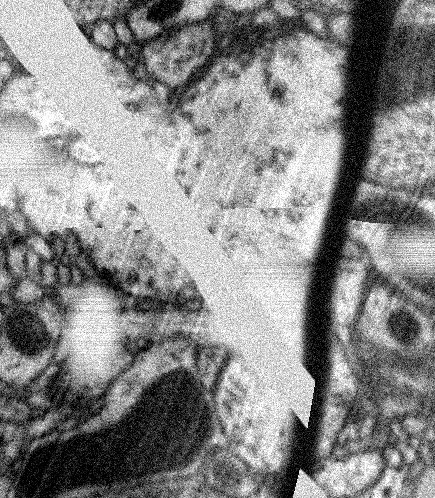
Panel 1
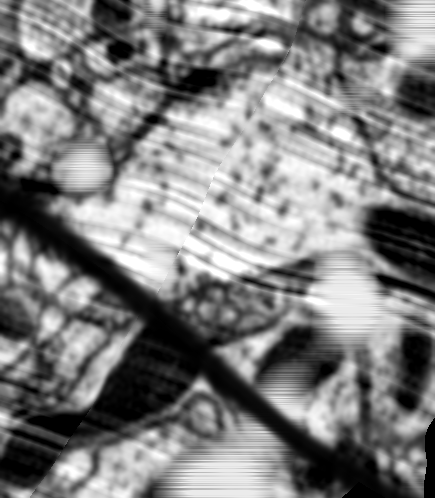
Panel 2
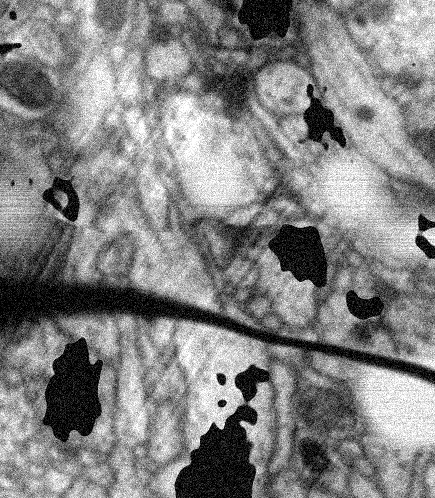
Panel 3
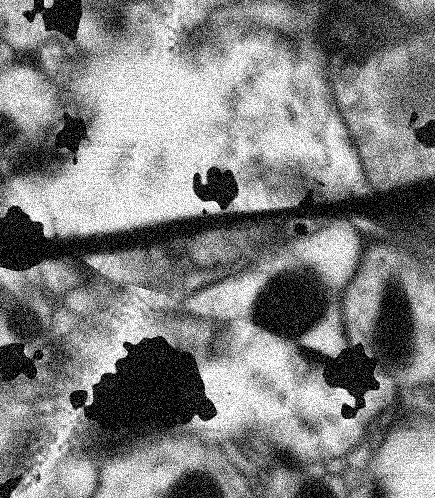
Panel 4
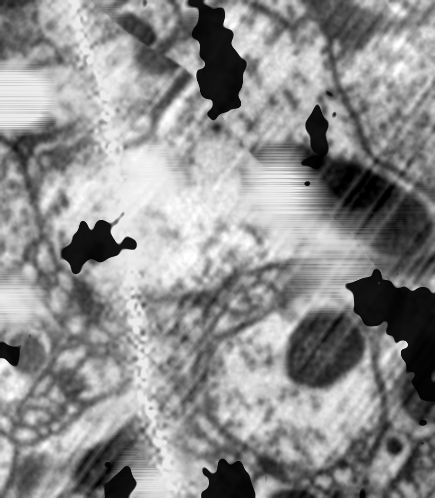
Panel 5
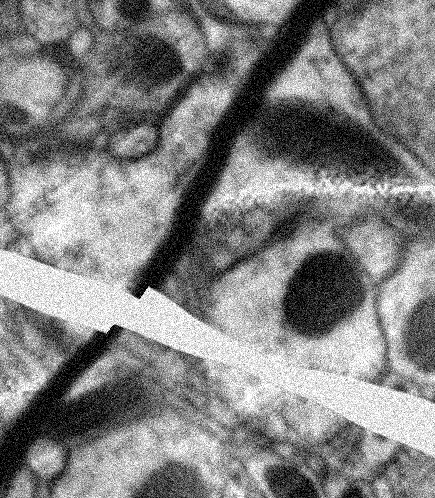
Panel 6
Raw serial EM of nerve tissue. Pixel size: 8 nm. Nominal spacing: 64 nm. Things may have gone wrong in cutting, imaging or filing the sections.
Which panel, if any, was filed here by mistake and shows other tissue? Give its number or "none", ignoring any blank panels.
3

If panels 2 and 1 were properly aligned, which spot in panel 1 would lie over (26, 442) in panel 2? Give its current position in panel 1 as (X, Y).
(36, 462)

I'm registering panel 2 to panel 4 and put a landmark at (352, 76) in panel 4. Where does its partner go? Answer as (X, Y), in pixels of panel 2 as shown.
(370, 72)

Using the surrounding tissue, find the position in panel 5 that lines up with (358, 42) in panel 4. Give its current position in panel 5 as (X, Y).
(358, 24)

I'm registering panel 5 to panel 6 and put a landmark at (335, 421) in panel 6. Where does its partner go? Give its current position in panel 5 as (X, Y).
(347, 439)

